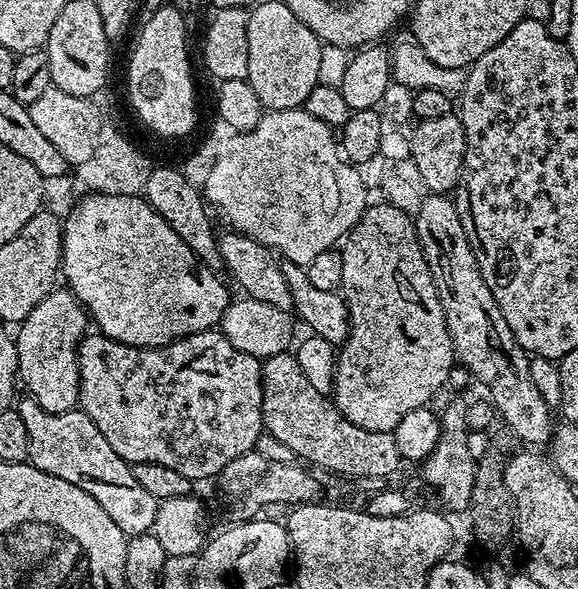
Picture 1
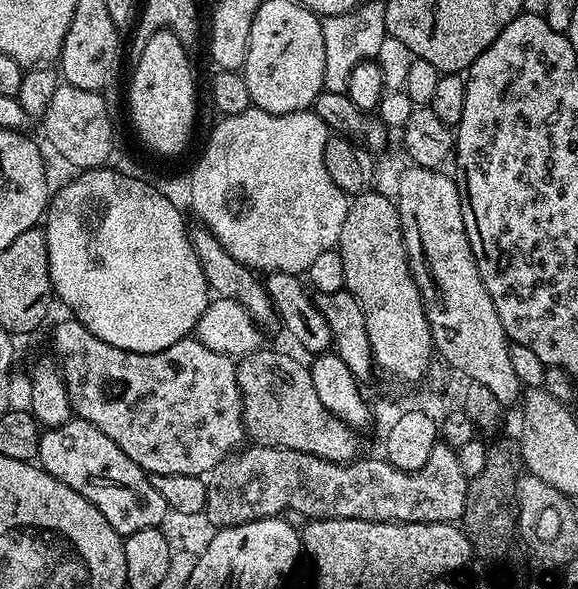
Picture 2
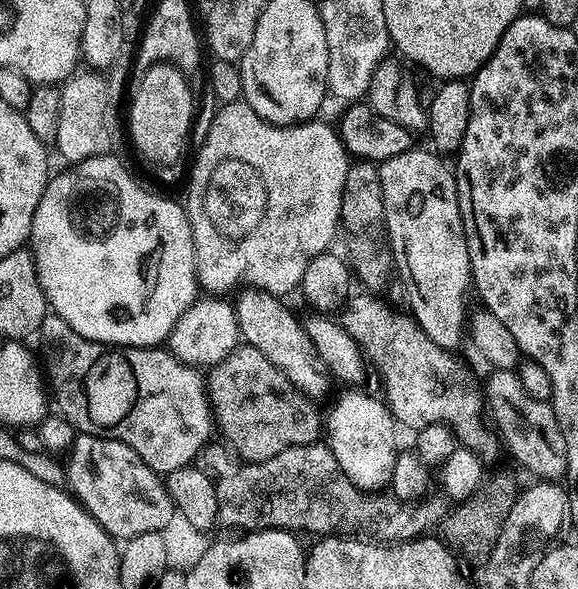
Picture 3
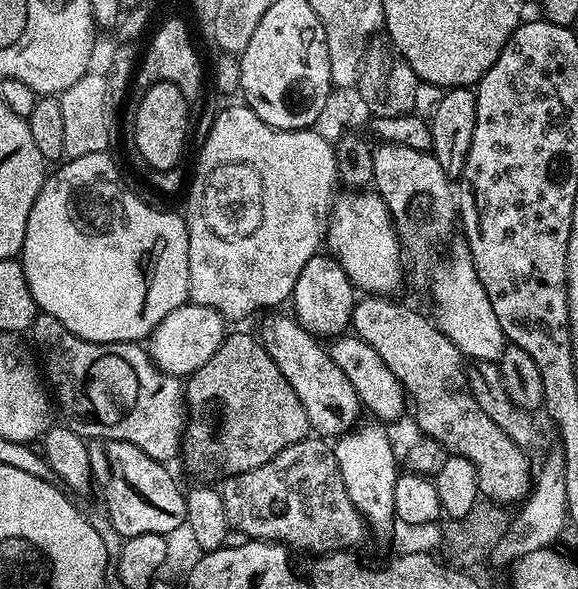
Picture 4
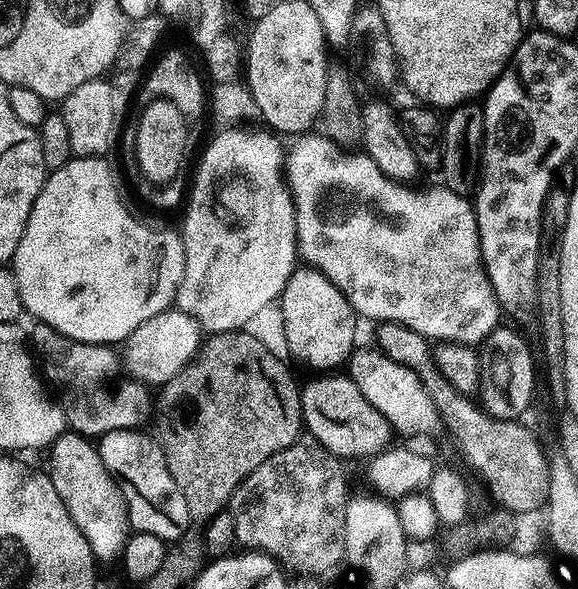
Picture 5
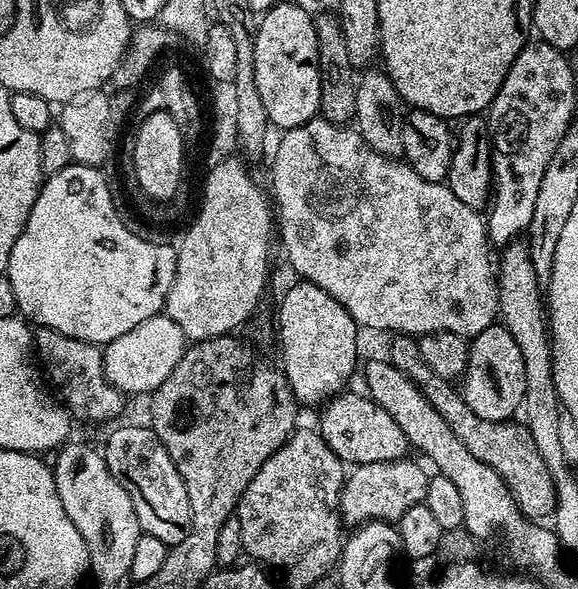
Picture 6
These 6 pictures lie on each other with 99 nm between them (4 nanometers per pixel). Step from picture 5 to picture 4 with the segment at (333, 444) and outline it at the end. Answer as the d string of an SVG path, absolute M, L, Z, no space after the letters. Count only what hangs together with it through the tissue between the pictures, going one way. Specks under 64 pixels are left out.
M291 315L272 316L258 331L264 349L274 358L278 370L282 370L282 378L294 386L302 406L306 410L308 427L313 433L324 438L339 438L357 427L361 419L362 405L358 394L354 394L354 386L350 386L350 378L338 370L332 361L329 349L324 348L319 339L305 330Z

